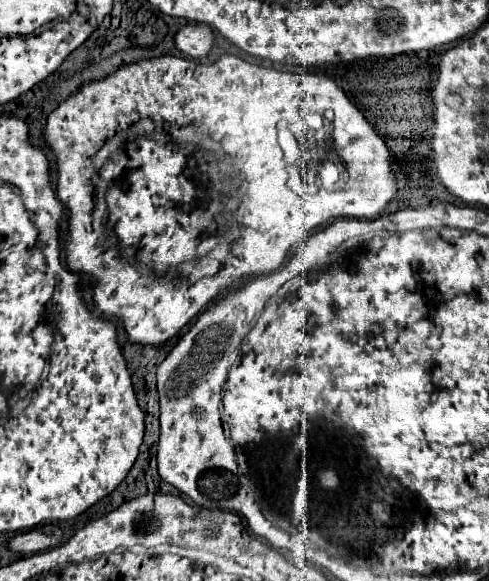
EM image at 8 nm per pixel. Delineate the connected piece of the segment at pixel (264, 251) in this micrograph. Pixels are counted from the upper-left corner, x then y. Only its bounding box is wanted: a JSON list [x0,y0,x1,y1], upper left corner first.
[44,45,396,345]

